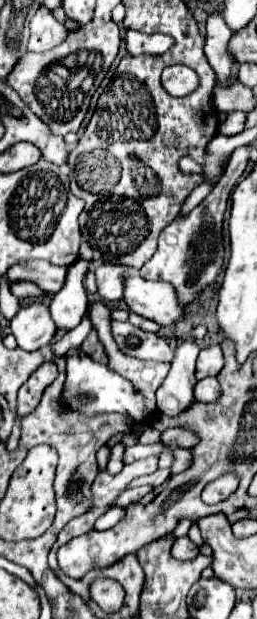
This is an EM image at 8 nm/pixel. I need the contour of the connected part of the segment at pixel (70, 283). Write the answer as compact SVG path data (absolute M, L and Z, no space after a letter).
M77 260L73 266L69 266L65 286L51 300L51 306L49 306L51 318L57 328L73 330L75 326L79 326L79 322L83 320L83 314L87 312L89 298L83 286L87 266L89 264L85 260Z

